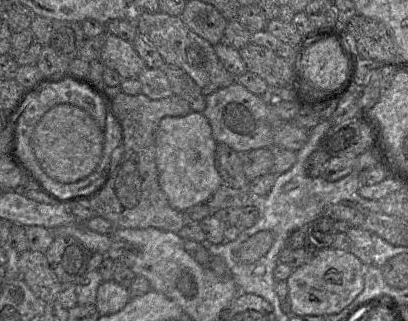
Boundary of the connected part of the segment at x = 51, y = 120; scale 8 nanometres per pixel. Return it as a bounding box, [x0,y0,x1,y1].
[32,104,104,183]

